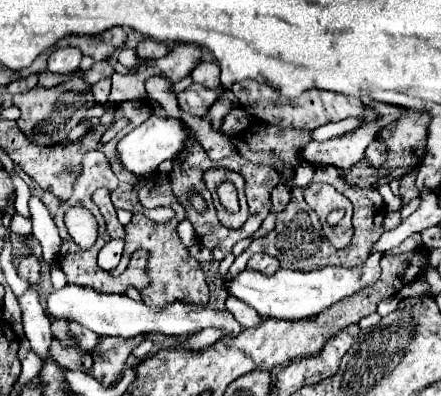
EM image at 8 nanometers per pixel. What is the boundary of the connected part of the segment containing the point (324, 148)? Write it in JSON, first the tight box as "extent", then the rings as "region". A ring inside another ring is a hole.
{"extent":[303,114,401,168],"region":[[[401,114],[383,115],[377,121],[363,124],[361,128],[347,132],[339,138],[331,138],[327,142],[311,142],[303,154],[315,166],[331,164],[331,166],[339,166],[339,168],[351,168],[355,162],[359,162],[363,158],[365,148],[375,138],[375,134],[400,117]]]}

